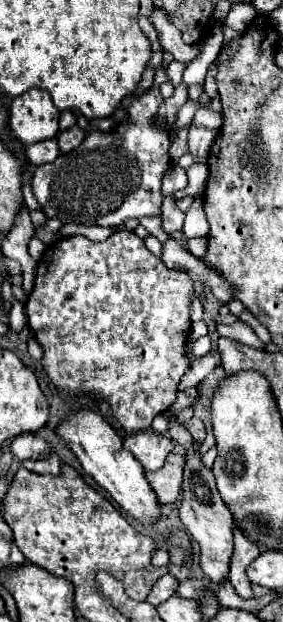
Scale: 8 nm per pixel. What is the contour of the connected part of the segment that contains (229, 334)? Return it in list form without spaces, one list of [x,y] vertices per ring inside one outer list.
[[[241,320],[235,322],[235,324],[231,324],[231,326],[217,324],[217,326],[215,326],[215,332],[217,332],[219,336],[223,336],[223,338],[233,338],[233,340],[237,340],[237,342],[245,342],[247,346],[255,346],[255,348],[261,348],[261,346],[263,346],[263,342],[255,336],[255,332],[253,332],[247,324],[243,324]]]

